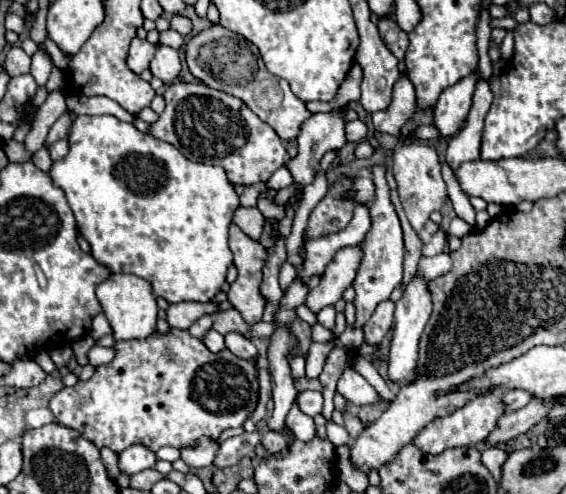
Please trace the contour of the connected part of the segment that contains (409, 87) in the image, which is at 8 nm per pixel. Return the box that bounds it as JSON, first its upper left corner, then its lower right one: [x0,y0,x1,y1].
[371,74,417,138]

